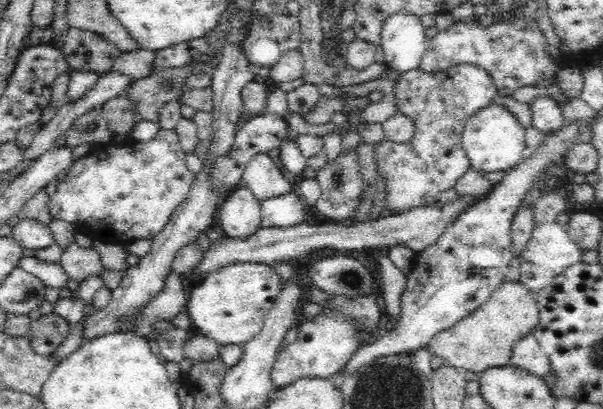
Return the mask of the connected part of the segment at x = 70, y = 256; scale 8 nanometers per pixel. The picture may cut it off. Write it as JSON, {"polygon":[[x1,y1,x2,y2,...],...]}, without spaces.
{"polygon":[[75,239,65,244,65,250,60,256,59,263,69,278,72,288,86,282,87,278,96,276,103,268,103,264,94,249,79,246]]}

